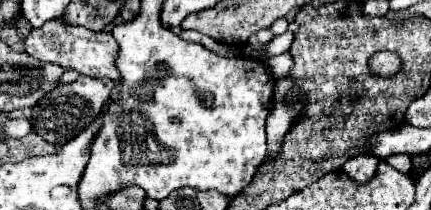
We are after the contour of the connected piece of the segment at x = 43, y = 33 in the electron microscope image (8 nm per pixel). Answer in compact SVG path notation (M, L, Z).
M55 18L55 20L45 22L45 26L41 26L39 30L29 32L29 36L25 38L25 52L29 52L31 56L35 56L41 62L57 62L65 70L75 68L77 72L91 76L91 78L107 76L113 82L119 80L119 70L115 64L119 46L109 32L93 32L83 26L71 26L71 24L63 22L61 18Z

